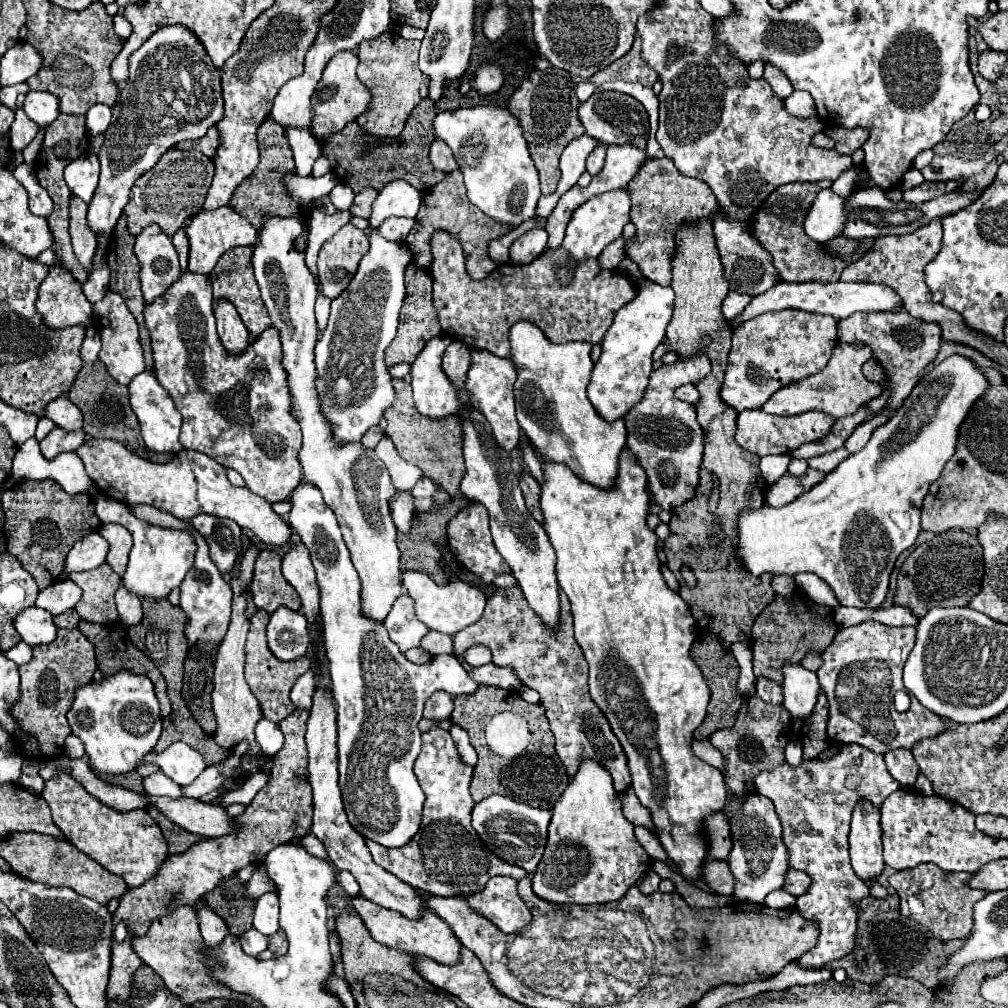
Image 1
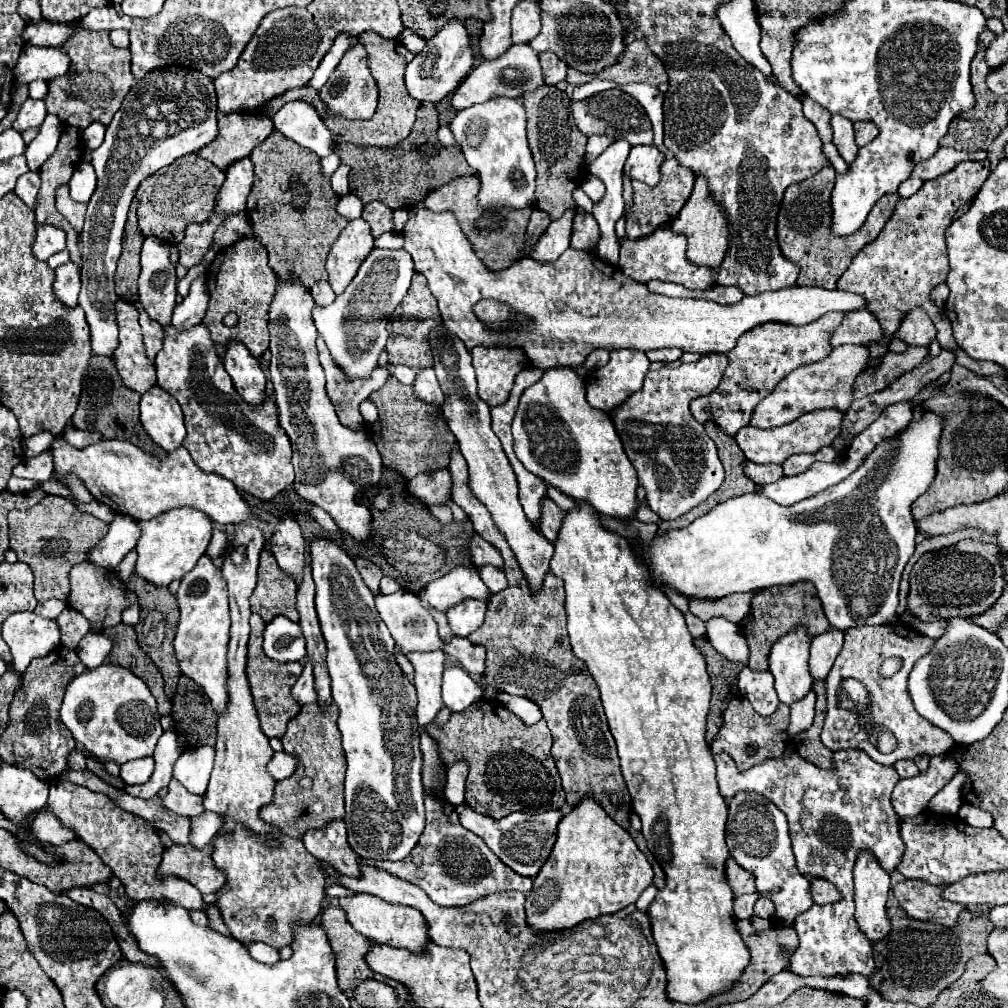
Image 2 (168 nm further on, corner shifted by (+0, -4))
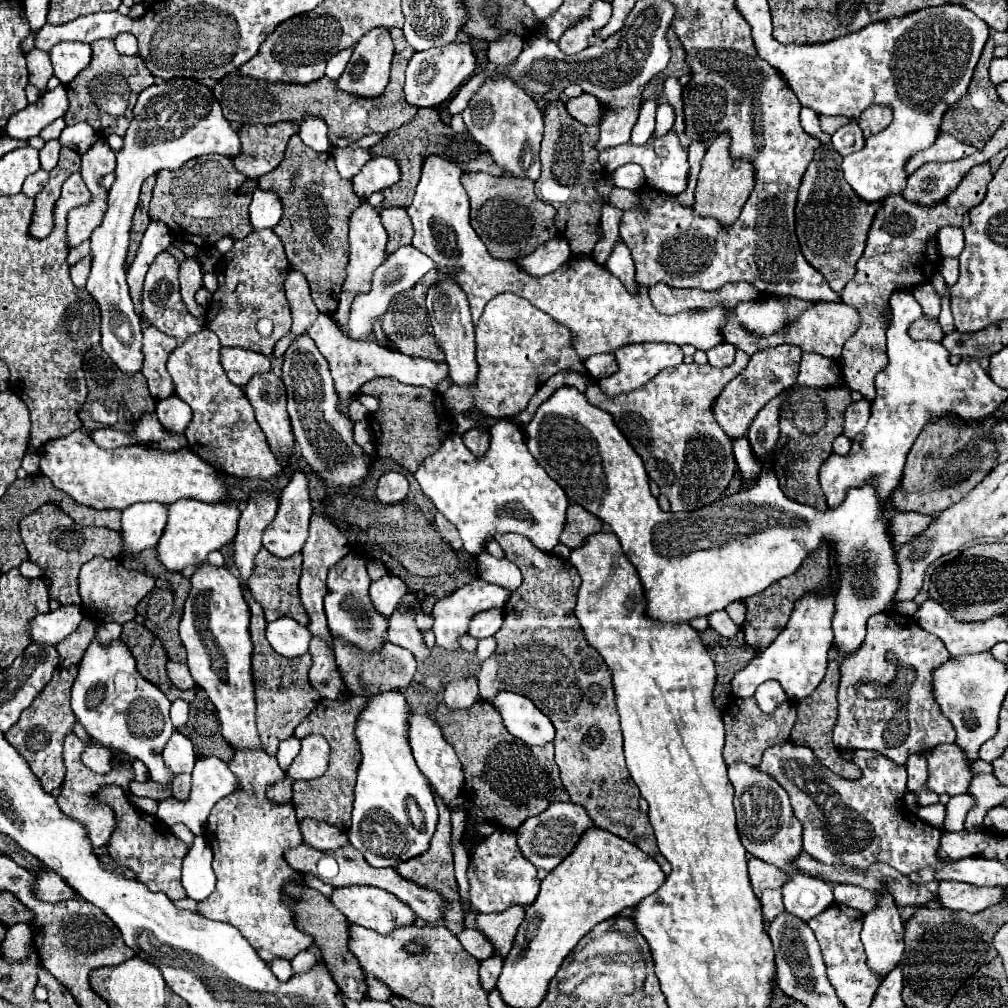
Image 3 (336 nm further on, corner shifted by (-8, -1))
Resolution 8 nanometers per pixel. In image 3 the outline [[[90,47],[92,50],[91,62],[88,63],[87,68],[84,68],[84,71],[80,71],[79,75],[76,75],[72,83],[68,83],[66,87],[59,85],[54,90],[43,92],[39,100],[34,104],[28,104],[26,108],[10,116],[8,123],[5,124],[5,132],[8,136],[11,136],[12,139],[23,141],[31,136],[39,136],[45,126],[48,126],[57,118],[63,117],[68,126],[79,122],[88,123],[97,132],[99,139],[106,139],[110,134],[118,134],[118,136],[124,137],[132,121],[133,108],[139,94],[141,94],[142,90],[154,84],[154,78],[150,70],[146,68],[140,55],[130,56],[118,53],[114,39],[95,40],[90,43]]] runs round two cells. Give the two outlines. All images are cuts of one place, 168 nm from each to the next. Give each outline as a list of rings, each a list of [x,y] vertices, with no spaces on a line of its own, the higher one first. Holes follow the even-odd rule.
[[[114,39],[95,40],[90,43],[90,47],[91,62],[66,86],[69,108],[63,119],[68,126],[79,122],[88,123],[97,132],[99,139],[106,139],[110,134],[124,137],[139,94],[154,84],[154,78],[140,55],[118,53]]]
[[[59,85],[54,90],[43,92],[34,104],[28,104],[12,114],[5,124],[5,132],[12,139],[23,141],[31,136],[39,136],[45,126],[63,117],[68,108],[66,87]]]

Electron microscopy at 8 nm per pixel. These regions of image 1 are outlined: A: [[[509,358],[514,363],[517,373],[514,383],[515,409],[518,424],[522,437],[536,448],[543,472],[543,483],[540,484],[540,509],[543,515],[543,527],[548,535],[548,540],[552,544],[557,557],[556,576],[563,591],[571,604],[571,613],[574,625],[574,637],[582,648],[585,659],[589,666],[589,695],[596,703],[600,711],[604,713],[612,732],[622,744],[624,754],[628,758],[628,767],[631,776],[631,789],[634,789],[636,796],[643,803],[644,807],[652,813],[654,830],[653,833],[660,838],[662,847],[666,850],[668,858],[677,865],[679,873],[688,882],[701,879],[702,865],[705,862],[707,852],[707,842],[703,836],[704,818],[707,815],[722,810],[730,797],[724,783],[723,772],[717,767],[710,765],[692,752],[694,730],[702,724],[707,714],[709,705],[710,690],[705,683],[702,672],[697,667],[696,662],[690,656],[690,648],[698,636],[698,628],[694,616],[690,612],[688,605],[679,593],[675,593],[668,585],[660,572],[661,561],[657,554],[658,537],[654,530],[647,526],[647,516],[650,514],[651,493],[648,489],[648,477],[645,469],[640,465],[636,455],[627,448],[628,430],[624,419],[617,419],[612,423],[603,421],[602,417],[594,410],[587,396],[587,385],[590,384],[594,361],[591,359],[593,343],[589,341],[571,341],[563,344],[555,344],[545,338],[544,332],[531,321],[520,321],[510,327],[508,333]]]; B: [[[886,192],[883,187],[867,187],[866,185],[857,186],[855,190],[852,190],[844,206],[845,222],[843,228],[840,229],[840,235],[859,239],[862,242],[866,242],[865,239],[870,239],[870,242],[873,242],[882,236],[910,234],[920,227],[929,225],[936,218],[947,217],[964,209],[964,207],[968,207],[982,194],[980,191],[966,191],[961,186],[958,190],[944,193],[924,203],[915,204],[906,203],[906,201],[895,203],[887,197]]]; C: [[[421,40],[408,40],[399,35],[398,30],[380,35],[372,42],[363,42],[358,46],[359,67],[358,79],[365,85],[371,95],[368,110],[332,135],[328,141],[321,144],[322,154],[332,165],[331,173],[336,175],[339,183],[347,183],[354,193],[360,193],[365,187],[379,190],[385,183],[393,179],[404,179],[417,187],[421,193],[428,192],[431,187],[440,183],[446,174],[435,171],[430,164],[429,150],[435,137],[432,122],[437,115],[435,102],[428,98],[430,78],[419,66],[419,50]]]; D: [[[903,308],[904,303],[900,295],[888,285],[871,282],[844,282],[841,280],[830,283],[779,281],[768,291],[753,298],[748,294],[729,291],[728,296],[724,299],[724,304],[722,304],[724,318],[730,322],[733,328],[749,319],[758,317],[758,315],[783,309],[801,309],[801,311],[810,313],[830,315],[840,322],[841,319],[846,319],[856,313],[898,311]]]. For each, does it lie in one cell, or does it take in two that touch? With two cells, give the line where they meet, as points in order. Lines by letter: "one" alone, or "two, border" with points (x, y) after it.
A: two, border (626, 446), (617, 456), (617, 473), (608, 488), (583, 480), (563, 461), (541, 460)
B: one
C: two, border (427, 98), (422, 98), (409, 112), (397, 137), (378, 137), (368, 133), (357, 119)
D: two, border (753, 298), (742, 310), (730, 322)

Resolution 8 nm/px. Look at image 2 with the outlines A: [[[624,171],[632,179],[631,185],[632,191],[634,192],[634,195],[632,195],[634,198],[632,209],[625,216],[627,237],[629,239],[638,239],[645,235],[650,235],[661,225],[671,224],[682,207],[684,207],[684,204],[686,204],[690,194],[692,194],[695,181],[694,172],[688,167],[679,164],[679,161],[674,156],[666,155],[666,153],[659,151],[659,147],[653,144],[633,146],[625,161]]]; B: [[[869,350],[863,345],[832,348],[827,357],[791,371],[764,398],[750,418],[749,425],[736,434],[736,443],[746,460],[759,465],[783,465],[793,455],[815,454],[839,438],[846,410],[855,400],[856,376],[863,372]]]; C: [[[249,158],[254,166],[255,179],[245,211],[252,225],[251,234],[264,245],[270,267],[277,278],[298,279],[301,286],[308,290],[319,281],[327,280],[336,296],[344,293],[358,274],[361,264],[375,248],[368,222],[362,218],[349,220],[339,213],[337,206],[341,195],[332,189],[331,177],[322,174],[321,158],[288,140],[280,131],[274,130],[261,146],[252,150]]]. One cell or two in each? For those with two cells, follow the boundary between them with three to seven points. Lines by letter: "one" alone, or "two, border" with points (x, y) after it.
A: two, border (666, 155), (660, 165), (659, 181), (653, 187), (640, 180), (632, 180)
B: two, border (845, 411), (819, 408), (771, 428), (749, 424)
C: two, border (349, 220), (329, 249), (324, 264), (327, 279)

